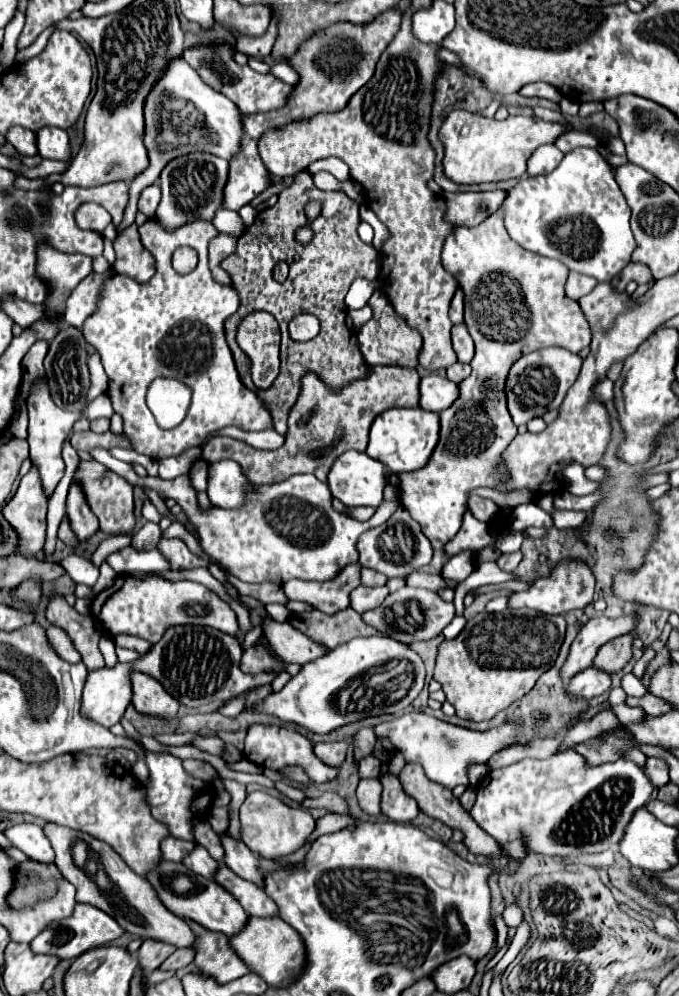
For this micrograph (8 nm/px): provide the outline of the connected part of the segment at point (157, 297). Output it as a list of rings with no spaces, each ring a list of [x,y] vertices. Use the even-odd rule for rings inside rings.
[[[147,219],[139,227],[139,233],[141,243],[157,261],[157,273],[147,283],[137,283],[135,279],[125,275],[111,277],[103,287],[103,299],[99,303],[99,309],[83,323],[83,335],[101,355],[101,363],[109,377],[107,393],[111,395],[113,409],[123,417],[123,431],[133,441],[135,451],[153,459],[165,459],[177,457],[185,453],[185,449],[199,447],[211,431],[223,429],[227,425],[239,427],[247,432],[273,429],[273,417],[269,407],[255,391],[247,389],[241,383],[239,373],[235,369],[233,353],[225,339],[225,319],[239,309],[239,297],[233,287],[219,285],[211,277],[211,269],[207,263],[207,247],[209,241],[219,235],[215,225],[207,221],[195,221],[191,225],[183,225],[183,229],[177,229],[175,233],[169,233],[155,219]],[[181,245],[189,245],[199,253],[199,265],[187,275],[179,275],[171,265],[171,255]],[[155,377],[173,377],[193,389],[193,401],[189,405],[187,417],[175,429],[169,431],[157,425],[145,403],[145,391]]]

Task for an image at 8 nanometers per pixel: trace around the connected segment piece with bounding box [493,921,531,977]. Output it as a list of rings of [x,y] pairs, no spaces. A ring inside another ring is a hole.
[[[522,921],[522,923],[517,928],[516,934],[512,940],[508,951],[505,953],[502,959],[495,965],[493,969],[493,977],[505,971],[507,966],[525,948],[530,939],[531,929],[525,921]]]

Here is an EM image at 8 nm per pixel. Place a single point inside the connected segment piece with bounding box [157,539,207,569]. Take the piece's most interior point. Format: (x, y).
(175, 550)

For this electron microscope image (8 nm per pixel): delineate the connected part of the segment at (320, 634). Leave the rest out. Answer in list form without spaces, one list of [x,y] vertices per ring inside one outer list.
[[[351,607],[327,615],[319,611],[311,613],[291,613],[289,623],[299,627],[301,633],[307,633],[313,641],[319,641],[327,645],[329,649],[335,649],[341,643],[347,643],[355,637],[367,637],[367,635],[383,635],[375,629],[371,629],[367,623],[363,623],[361,615],[353,611]]]

